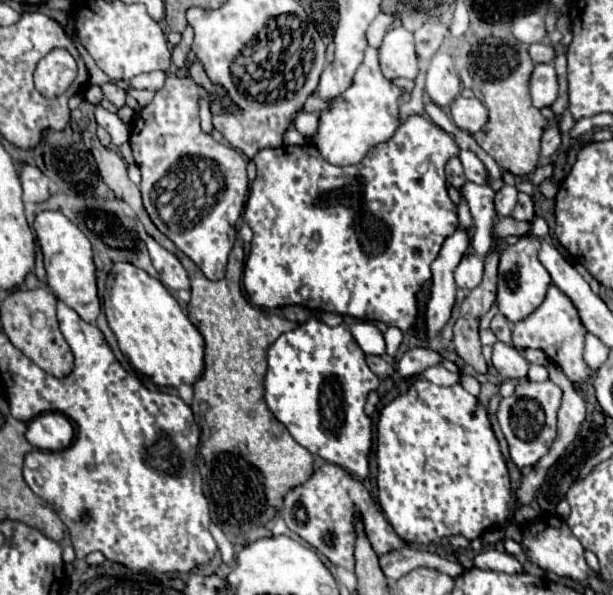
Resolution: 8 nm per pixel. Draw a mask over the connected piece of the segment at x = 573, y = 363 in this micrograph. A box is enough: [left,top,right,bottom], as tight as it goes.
[512,283,594,383]

